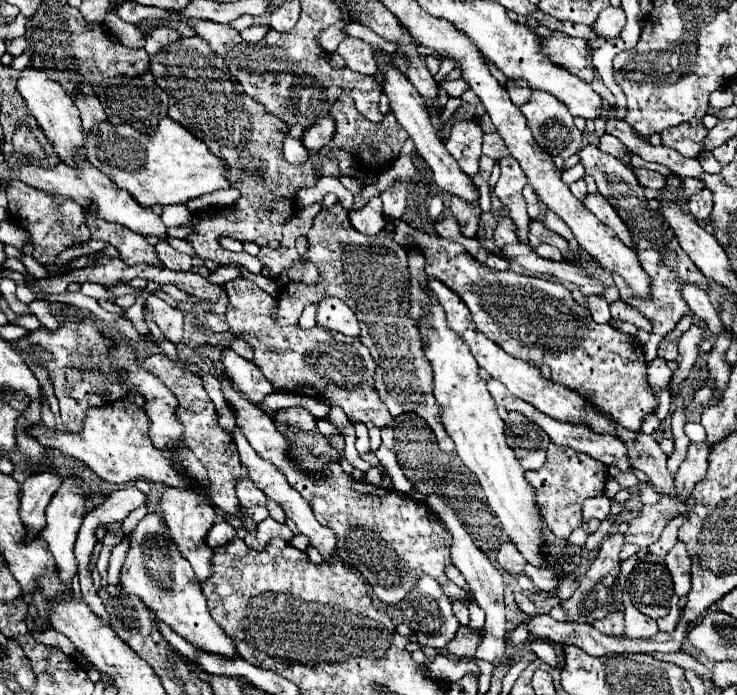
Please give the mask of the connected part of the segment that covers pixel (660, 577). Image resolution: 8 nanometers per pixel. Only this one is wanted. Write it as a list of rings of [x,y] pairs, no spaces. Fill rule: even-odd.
[[[642,563],[636,565],[634,571],[628,575],[628,593],[632,605],[652,617],[660,619],[666,617],[670,611],[670,599],[674,595],[672,577],[666,571],[664,563]]]

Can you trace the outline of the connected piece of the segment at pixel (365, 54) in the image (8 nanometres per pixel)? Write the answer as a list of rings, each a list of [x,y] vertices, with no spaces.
[[[346,37],[338,45],[336,53],[340,53],[344,57],[348,69],[354,69],[364,75],[376,75],[380,71],[380,67],[376,65],[376,51],[362,39]]]

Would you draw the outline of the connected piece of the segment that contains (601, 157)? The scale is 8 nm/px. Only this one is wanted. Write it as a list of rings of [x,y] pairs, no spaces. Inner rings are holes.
[[[588,145],[580,151],[580,161],[586,167],[586,173],[594,177],[598,191],[608,199],[608,203],[614,207],[614,211],[618,213],[618,217],[624,221],[624,225],[628,227],[634,247],[636,247],[636,255],[640,259],[642,269],[650,275],[650,293],[646,297],[636,297],[628,287],[624,285],[616,285],[620,293],[628,293],[632,299],[636,299],[634,307],[640,313],[646,313],[648,319],[652,319],[654,331],[650,335],[648,345],[644,347],[644,357],[647,363],[657,357],[658,343],[660,339],[670,333],[678,321],[684,315],[694,317],[694,311],[688,307],[686,299],[682,297],[682,285],[684,283],[694,283],[700,289],[708,291],[708,279],[698,271],[698,267],[694,267],[694,263],[690,261],[690,257],[682,251],[674,231],[670,229],[670,225],[666,223],[666,219],[662,217],[660,211],[652,211],[648,207],[648,201],[644,197],[642,187],[638,185],[638,181],[634,179],[634,173],[618,159],[614,159],[612,155],[602,153],[600,149],[596,149],[594,145]]]

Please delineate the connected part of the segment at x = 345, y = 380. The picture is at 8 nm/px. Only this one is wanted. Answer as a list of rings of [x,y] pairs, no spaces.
[[[260,287],[258,293],[252,291],[250,297],[242,295],[238,309],[228,311],[230,333],[224,335],[250,337],[248,343],[254,347],[254,363],[262,375],[270,379],[276,391],[308,395],[330,405],[338,405],[348,417],[362,421],[370,431],[370,453],[376,453],[380,447],[380,429],[392,425],[394,421],[374,389],[376,365],[366,347],[358,343],[358,337],[344,337],[336,331],[322,331],[320,327],[308,331],[300,327],[278,327],[270,319],[270,309],[274,305],[276,299]]]

